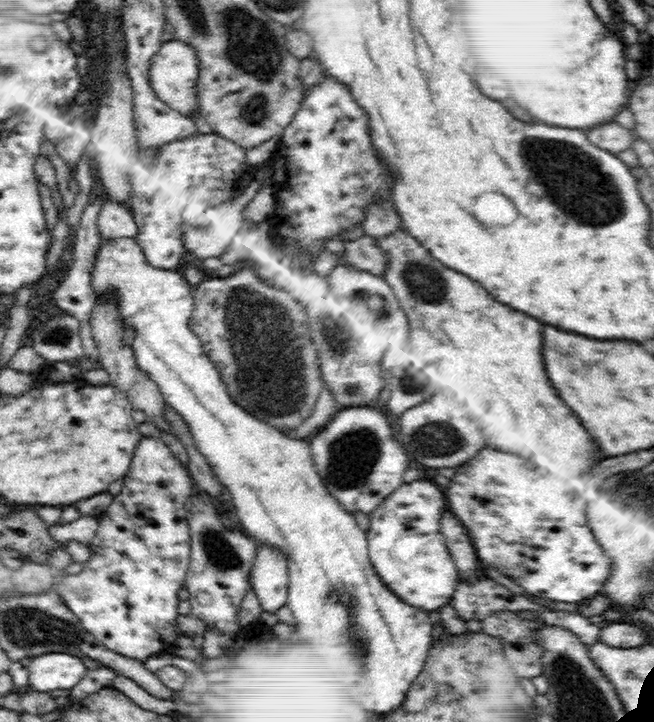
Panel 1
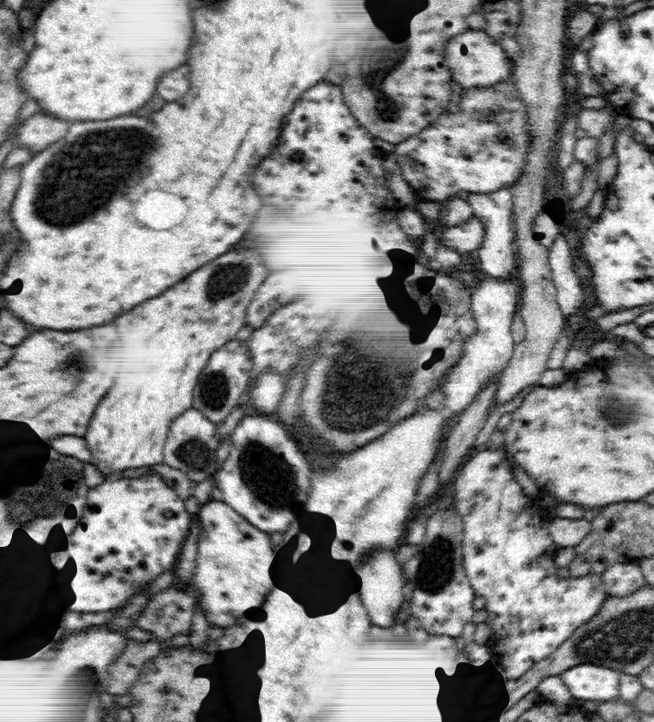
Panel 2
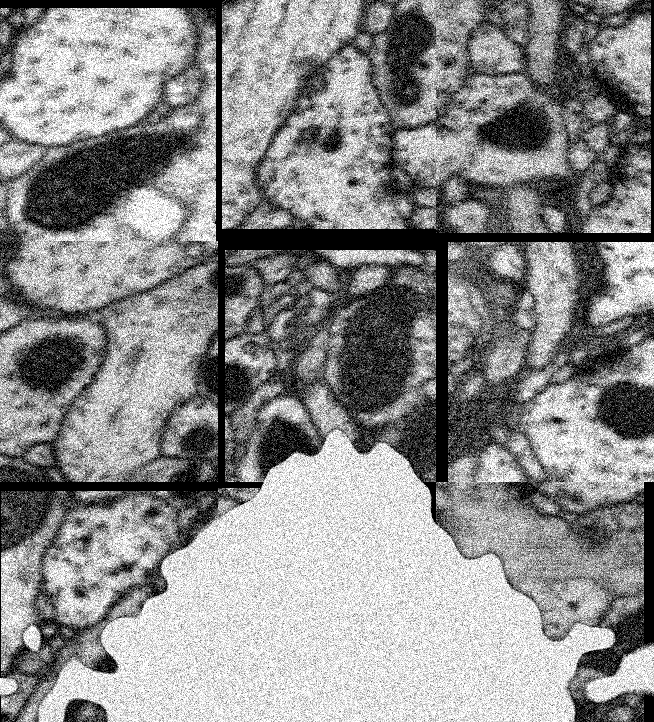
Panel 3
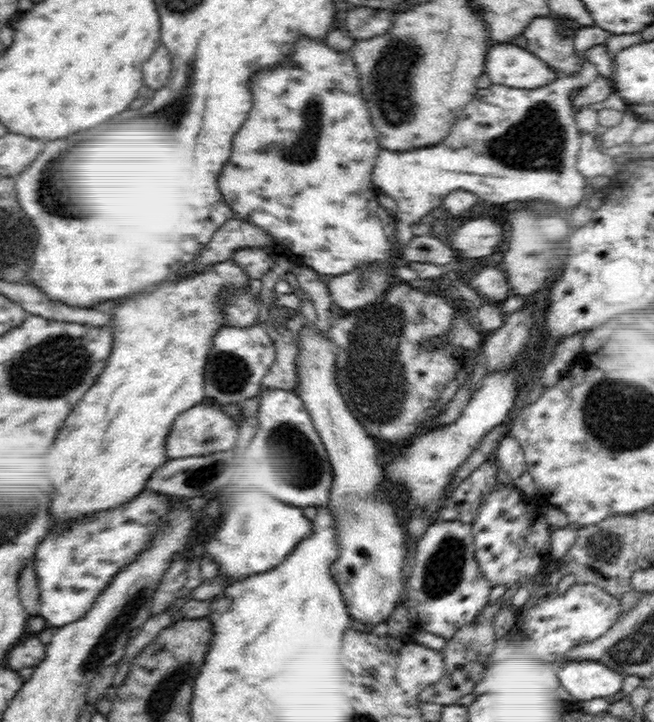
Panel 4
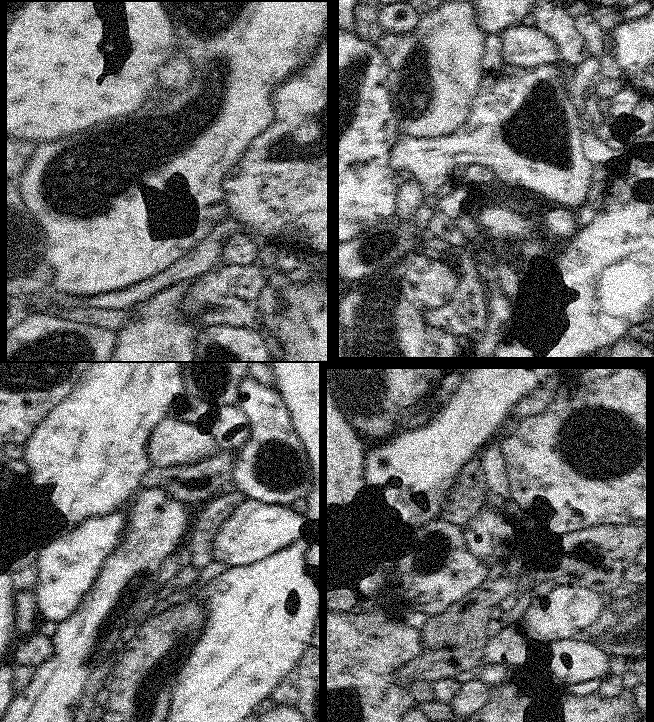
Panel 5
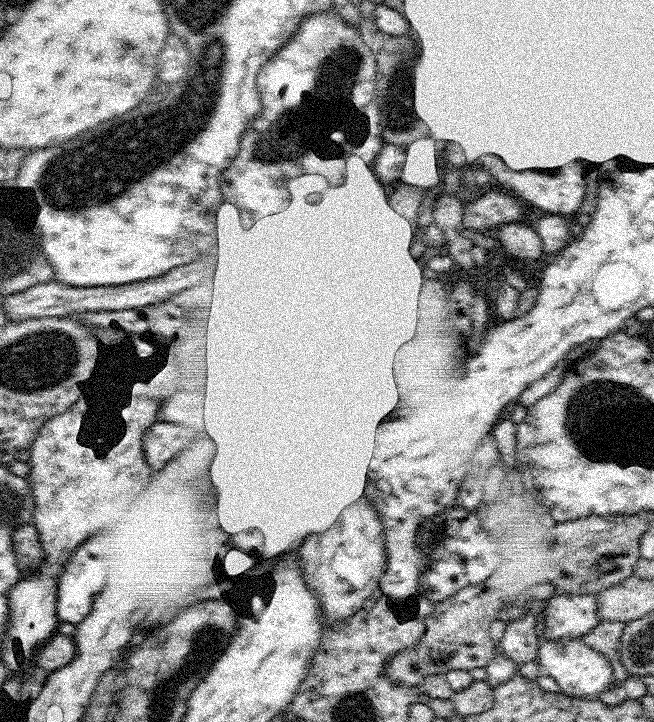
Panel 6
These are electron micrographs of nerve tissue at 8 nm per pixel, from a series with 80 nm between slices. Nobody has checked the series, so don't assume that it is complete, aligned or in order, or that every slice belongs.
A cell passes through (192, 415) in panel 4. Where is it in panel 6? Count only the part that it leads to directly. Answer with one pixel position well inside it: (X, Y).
(162, 442)

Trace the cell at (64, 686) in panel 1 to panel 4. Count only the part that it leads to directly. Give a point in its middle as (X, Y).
(585, 679)

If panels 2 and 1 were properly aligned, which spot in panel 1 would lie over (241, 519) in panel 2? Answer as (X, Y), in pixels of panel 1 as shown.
(390, 494)

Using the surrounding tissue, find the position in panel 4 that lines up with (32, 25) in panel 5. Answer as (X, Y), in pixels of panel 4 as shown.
(36, 33)

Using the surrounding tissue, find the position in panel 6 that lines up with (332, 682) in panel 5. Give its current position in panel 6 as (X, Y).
(351, 681)

